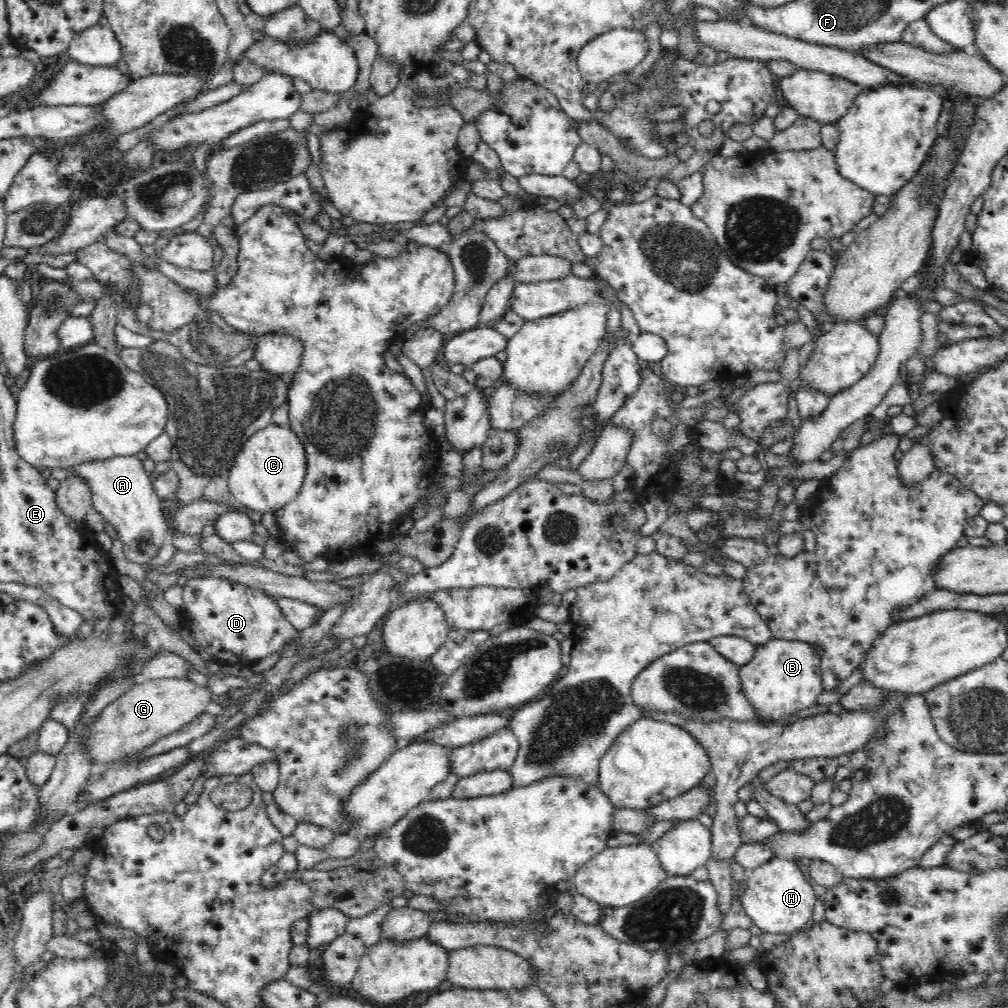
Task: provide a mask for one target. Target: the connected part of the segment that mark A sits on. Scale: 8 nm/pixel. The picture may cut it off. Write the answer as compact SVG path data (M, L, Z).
M137 455L112 457L76 465L74 475L81 476L92 491L93 507L112 525L123 543L126 558L134 564L146 564L168 541L167 519L162 514L161 498L154 490L151 476Z

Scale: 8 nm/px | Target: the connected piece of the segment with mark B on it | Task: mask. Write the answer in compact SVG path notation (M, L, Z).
M773 638L758 646L754 658L739 667L739 677L746 698L756 710L760 721L780 721L816 704L816 698L824 691L821 658L813 646L806 642Z

